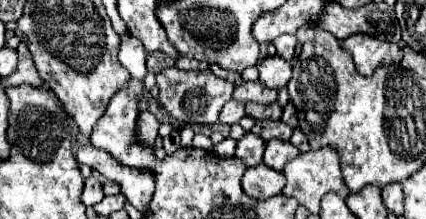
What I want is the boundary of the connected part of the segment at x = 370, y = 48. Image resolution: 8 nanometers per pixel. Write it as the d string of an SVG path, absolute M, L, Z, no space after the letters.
M351 35L351 39L341 41L341 47L353 55L355 67L361 75L371 75L381 63L399 63L403 55L397 43L383 43L371 35Z

